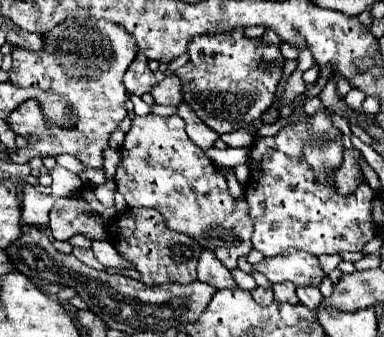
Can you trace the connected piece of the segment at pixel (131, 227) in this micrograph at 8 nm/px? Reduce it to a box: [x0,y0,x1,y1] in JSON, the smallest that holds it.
[108,209,202,285]

